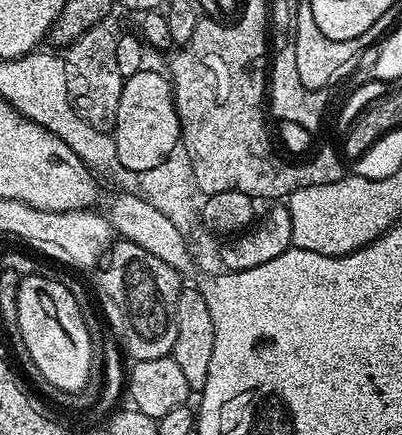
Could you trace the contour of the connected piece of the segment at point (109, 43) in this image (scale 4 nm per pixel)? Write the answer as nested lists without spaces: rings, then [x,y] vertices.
[[[107,24],[93,26],[68,45],[63,63],[68,72],[67,91],[71,105],[79,116],[102,134],[111,134],[117,120],[117,103],[121,101],[124,78],[117,72],[117,34]]]

